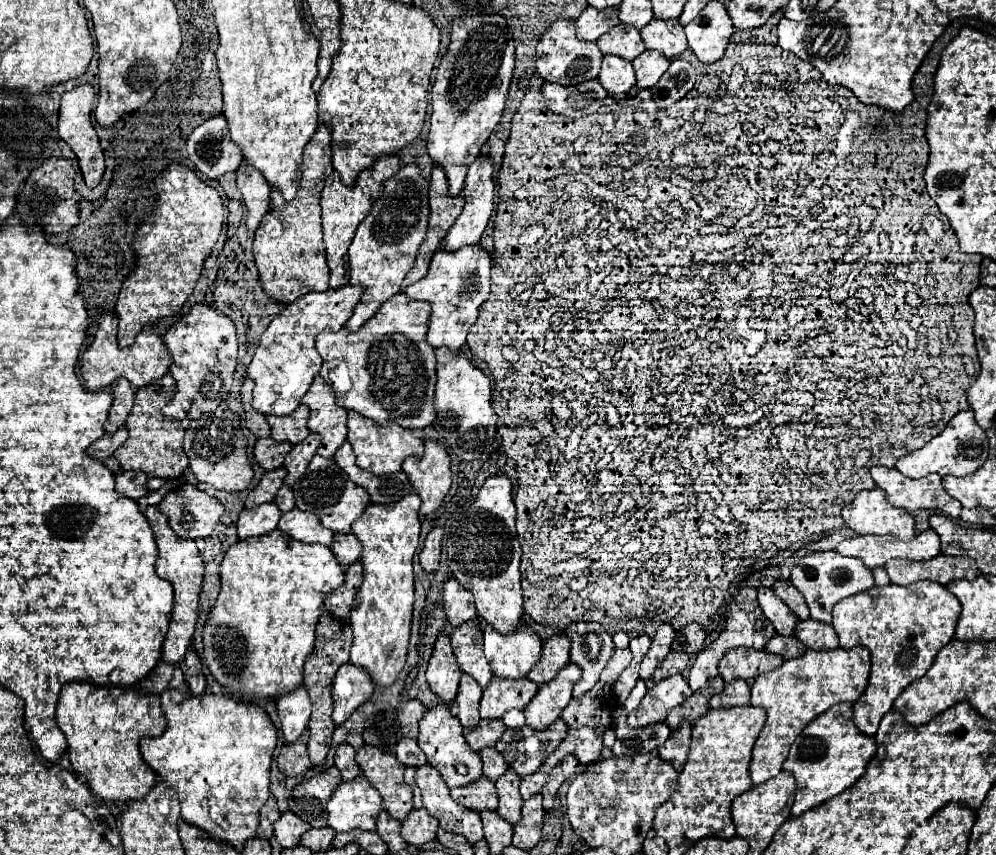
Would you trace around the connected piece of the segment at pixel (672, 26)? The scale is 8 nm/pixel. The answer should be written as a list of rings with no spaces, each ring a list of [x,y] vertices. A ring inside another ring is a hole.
[[[651,20],[641,30],[641,38],[647,50],[657,50],[669,60],[687,50],[687,38],[679,20]]]

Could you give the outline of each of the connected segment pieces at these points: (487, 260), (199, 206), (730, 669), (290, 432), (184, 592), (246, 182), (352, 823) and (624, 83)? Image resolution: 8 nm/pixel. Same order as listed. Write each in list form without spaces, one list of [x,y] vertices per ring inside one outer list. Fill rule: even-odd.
[[[481,246],[459,248],[457,252],[445,252],[441,248],[435,252],[435,256],[431,258],[427,276],[405,288],[405,294],[409,298],[421,298],[431,302],[427,344],[431,344],[435,350],[445,346],[455,354],[463,350],[463,346],[467,344],[467,332],[477,320],[479,306],[489,296],[489,278],[491,278],[491,256]]]
[[[171,164],[165,172],[161,172],[161,176],[155,178],[155,186],[159,192],[159,206],[137,230],[137,268],[125,280],[117,300],[119,348],[131,346],[143,326],[155,324],[163,316],[175,316],[181,312],[201,276],[203,262],[211,254],[225,220],[223,198],[219,192],[199,180],[187,166]]]
[[[733,648],[721,658],[719,674],[725,682],[733,680],[753,680],[763,672],[771,672],[783,664],[783,658],[777,654],[769,654],[765,650],[749,650],[749,648]]]
[[[299,406],[293,416],[267,416],[267,422],[271,426],[271,438],[279,442],[291,442],[299,444],[309,436],[307,428],[309,420],[309,408]]]
[[[149,506],[145,510],[145,518],[155,534],[155,542],[159,548],[159,558],[155,562],[155,570],[161,578],[169,580],[173,590],[175,590],[175,602],[173,602],[173,618],[169,624],[169,632],[163,642],[163,662],[167,664],[181,664],[185,658],[185,652],[193,640],[195,634],[195,624],[199,620],[199,592],[203,584],[203,560],[199,556],[199,550],[193,540],[183,540],[179,538],[171,528],[165,516],[155,508]]]
[[[245,162],[241,164],[241,168],[237,168],[235,174],[237,174],[237,186],[243,194],[243,202],[247,208],[247,230],[253,236],[263,216],[269,210],[271,186],[265,184],[265,178],[261,176],[261,172],[257,172],[255,168],[249,168],[249,164]]]
[[[359,776],[351,782],[341,782],[333,792],[327,804],[327,822],[335,832],[347,832],[355,828],[375,830],[375,820],[381,810],[383,800],[379,792],[365,776]]]
[[[605,56],[599,72],[599,82],[611,96],[619,96],[635,86],[635,70],[631,62],[619,56]]]

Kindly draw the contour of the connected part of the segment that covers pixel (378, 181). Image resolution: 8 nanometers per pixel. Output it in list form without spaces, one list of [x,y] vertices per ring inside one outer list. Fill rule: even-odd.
[[[383,156],[375,162],[375,168],[359,174],[353,188],[347,188],[345,184],[341,184],[341,178],[337,172],[333,172],[325,180],[325,186],[321,192],[321,212],[323,212],[323,242],[325,242],[325,250],[327,250],[327,264],[331,268],[331,280],[329,280],[331,288],[341,288],[341,286],[349,284],[347,248],[355,236],[357,226],[371,212],[373,202],[379,198],[383,182],[393,178],[397,172],[399,172],[399,158],[397,156]]]

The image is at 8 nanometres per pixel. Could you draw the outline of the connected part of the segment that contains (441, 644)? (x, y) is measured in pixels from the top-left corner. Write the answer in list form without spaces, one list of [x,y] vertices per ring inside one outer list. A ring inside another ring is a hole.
[[[441,634],[435,642],[433,656],[427,666],[427,682],[445,704],[451,704],[457,696],[459,690],[459,678],[461,678],[461,668],[453,656],[449,636]]]

